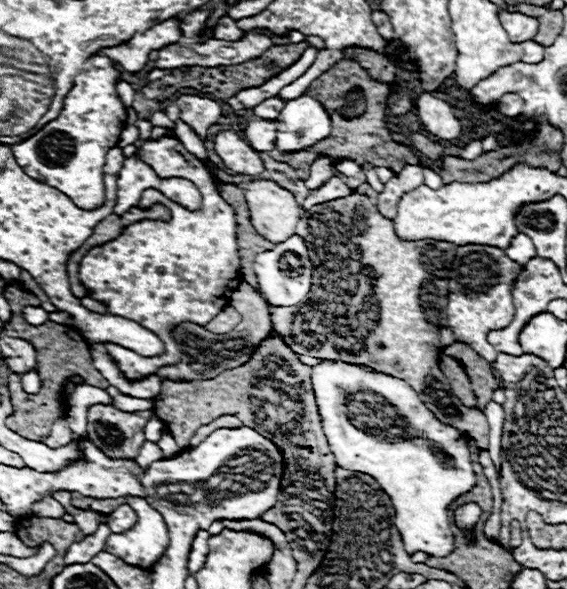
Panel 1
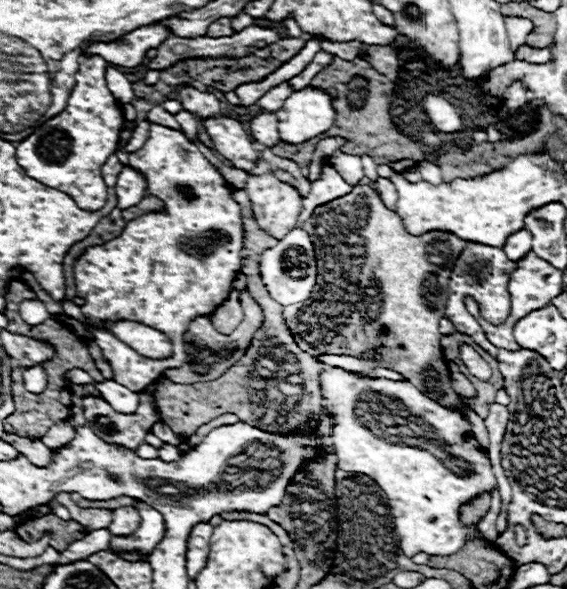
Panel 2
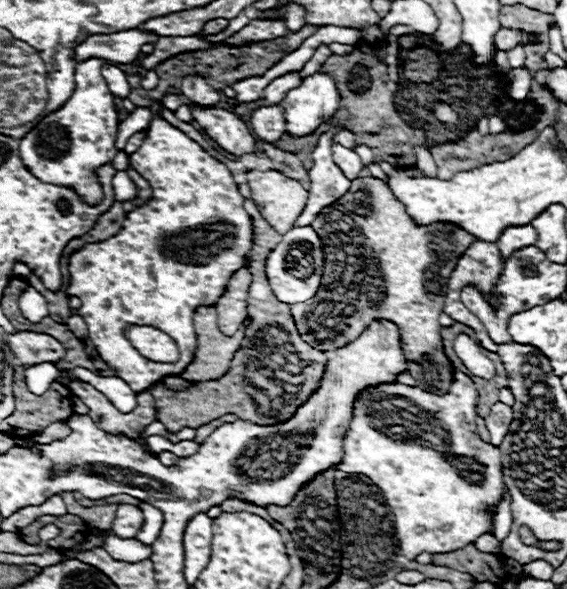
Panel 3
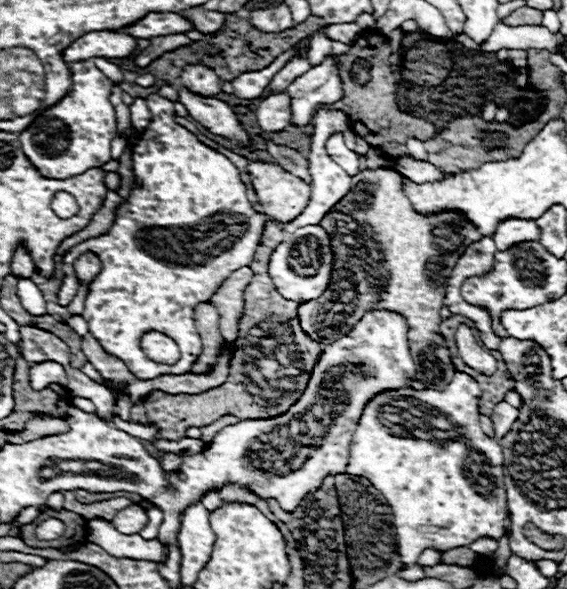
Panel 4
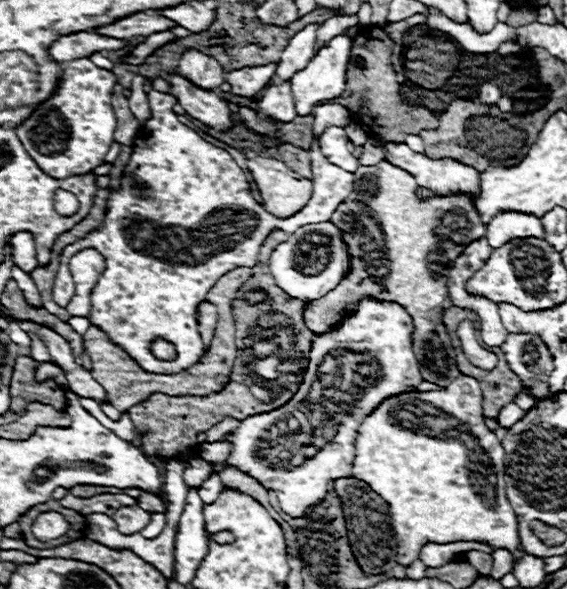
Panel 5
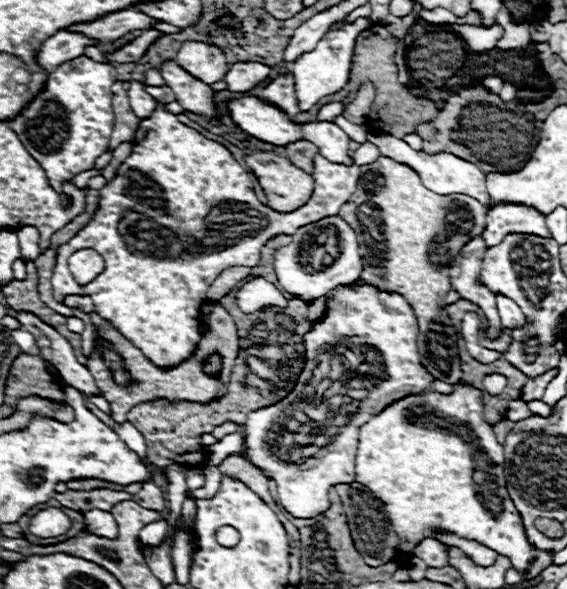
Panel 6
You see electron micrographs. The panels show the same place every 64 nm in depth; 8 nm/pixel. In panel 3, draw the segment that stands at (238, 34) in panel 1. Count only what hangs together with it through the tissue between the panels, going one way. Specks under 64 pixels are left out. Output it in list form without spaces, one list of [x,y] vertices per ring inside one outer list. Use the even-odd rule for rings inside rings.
[[[216,18],[216,20],[210,20],[210,22],[204,24],[202,34],[218,34],[218,32],[222,32],[226,26],[228,26],[228,20],[226,20],[226,18]]]

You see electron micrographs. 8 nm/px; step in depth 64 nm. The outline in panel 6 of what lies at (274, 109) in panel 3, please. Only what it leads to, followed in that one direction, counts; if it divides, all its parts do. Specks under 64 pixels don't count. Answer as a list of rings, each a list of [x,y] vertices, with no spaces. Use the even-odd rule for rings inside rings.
[[[284,74],[274,78],[262,92],[260,92],[262,100],[272,102],[274,106],[278,106],[282,112],[286,112],[290,118],[294,118],[300,108],[298,102],[294,98],[294,78],[292,74]]]

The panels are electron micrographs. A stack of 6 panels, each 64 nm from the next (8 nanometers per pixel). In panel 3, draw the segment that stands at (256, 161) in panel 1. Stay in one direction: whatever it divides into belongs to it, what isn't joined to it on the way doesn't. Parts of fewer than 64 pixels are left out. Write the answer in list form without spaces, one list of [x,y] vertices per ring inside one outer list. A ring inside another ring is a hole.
[[[190,106],[194,120],[204,128],[204,132],[228,154],[240,158],[242,154],[252,154],[256,140],[248,126],[232,112],[222,108],[200,108]]]

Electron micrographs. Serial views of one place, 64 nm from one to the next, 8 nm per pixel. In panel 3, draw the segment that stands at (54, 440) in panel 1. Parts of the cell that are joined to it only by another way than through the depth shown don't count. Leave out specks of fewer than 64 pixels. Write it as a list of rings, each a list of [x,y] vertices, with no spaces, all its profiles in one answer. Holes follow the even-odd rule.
[[[54,422],[54,424],[50,424],[42,434],[34,434],[32,440],[34,440],[34,442],[40,442],[40,444],[50,444],[50,442],[54,442],[54,440],[66,438],[70,432],[72,432],[72,430],[70,430],[70,426],[68,426],[66,422]]]

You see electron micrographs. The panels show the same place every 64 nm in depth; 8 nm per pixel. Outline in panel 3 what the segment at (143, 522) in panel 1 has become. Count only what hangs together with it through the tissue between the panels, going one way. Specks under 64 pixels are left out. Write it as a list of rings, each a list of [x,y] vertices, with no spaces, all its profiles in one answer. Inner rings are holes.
[[[140,502],[138,504],[140,510],[144,510],[144,524],[140,528],[140,532],[136,534],[136,540],[150,546],[156,542],[156,538],[160,536],[160,530],[162,530],[162,524],[164,524],[164,518],[160,514],[160,510],[156,510],[154,506],[148,506],[146,502]]]

